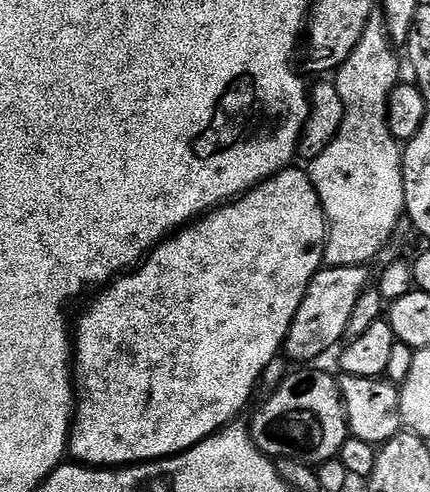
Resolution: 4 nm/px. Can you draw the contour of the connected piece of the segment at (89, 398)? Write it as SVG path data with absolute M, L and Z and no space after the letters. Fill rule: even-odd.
M287 168L282 170L276 176L272 176L267 182L262 182L259 186L254 187L253 190L235 198L233 202L225 206L220 206L217 210L210 211L209 214L203 214L201 218L191 222L190 225L183 226L182 229L177 231L173 236L163 240L155 250L151 250L148 257L141 265L115 278L113 282L109 283L105 288L99 289L97 293L93 295L95 298L91 300L90 307L79 316L78 322L76 318L76 325L72 330L72 381L76 391L76 413L70 431L68 454L75 463L84 466L97 466L99 468L125 468L143 462L156 462L176 454L181 454L183 450L190 450L196 444L200 444L205 438L210 437L211 434L217 434L219 430L231 425L231 423L237 419L234 417L249 404L250 397L254 394L254 385L261 380L262 373L273 364L274 357L280 354L280 351L285 347L286 337L290 331L292 320L296 316L296 312L304 300L306 290L309 288L311 280L317 276L319 270L323 269L326 256L326 235L328 233L328 227L326 225L326 213L320 204L320 196L316 192L316 188L310 183L309 173L307 173L305 169L294 169L295 168Z

